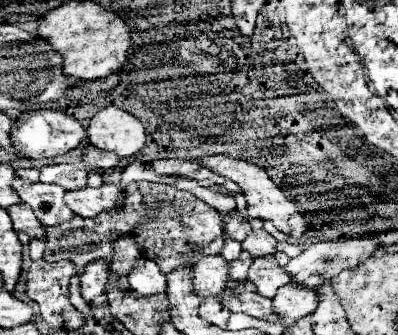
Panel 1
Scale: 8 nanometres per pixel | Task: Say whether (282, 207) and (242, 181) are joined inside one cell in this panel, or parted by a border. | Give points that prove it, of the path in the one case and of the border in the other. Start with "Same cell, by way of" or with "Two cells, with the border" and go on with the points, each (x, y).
Same cell, by way of (265, 204), (260, 187)

